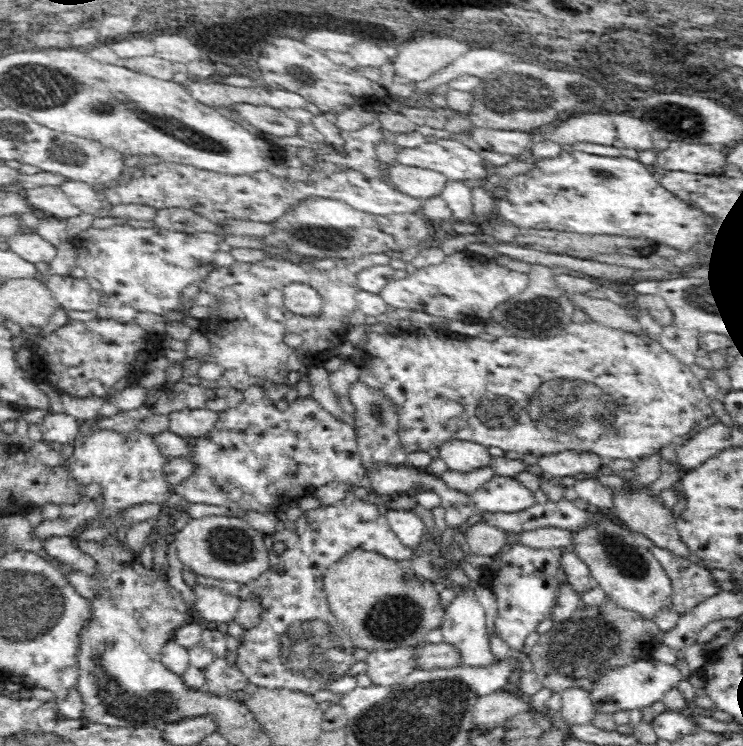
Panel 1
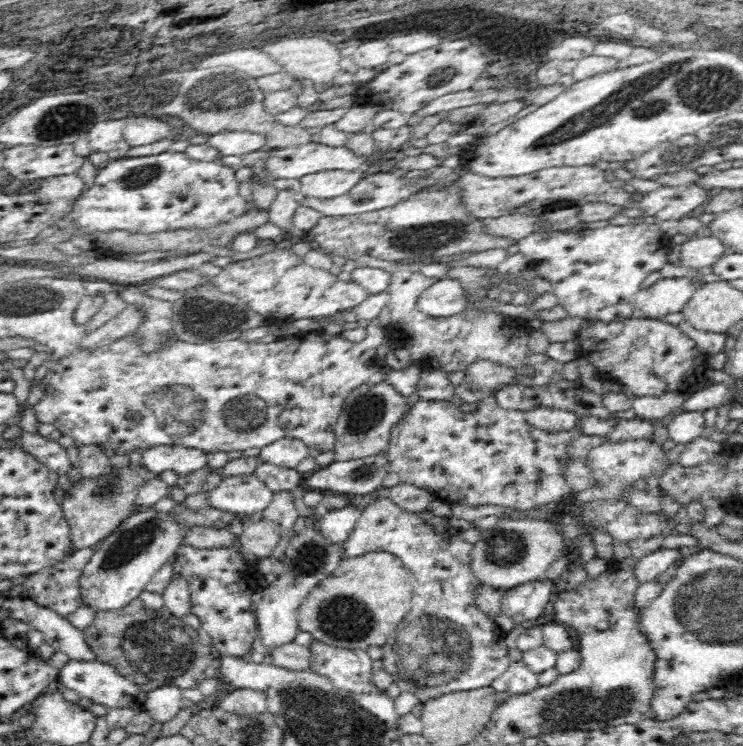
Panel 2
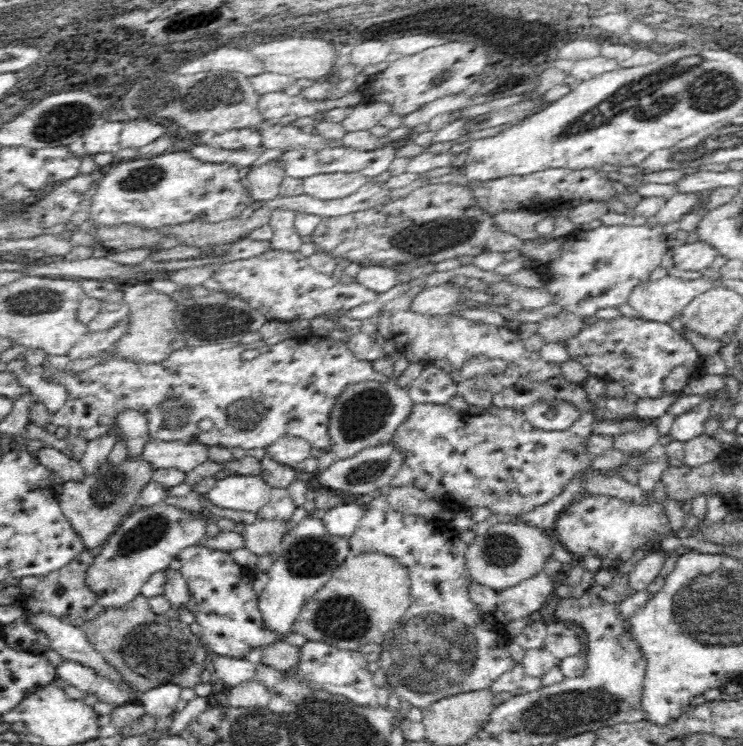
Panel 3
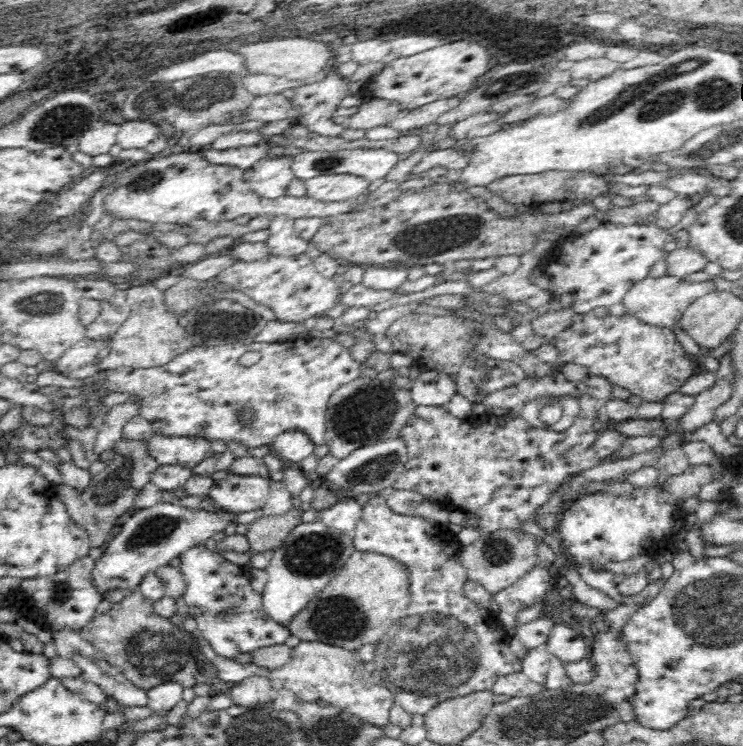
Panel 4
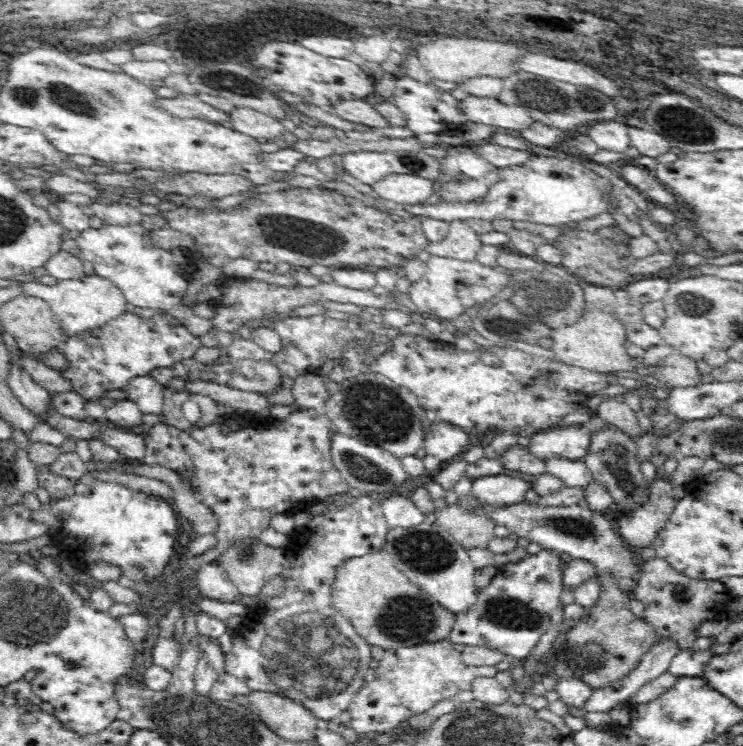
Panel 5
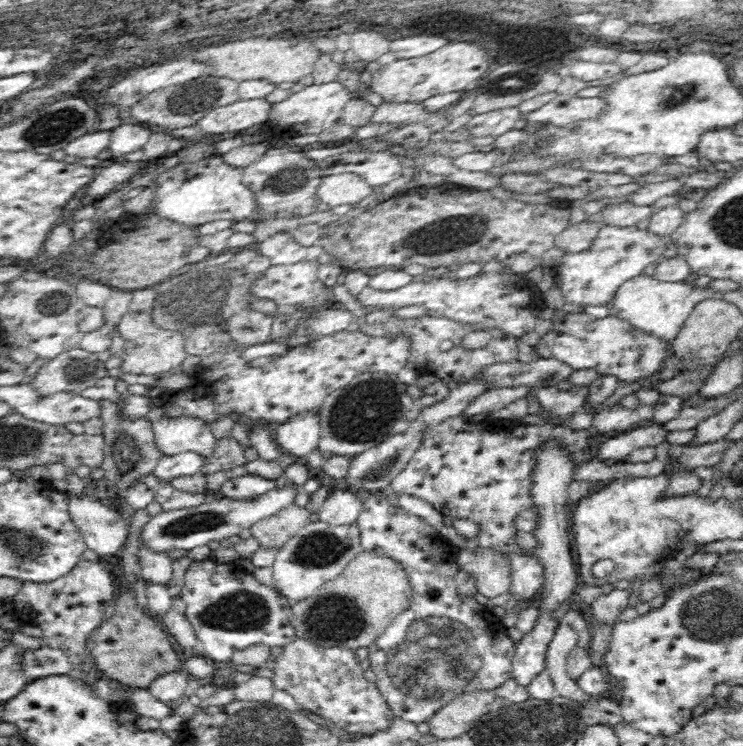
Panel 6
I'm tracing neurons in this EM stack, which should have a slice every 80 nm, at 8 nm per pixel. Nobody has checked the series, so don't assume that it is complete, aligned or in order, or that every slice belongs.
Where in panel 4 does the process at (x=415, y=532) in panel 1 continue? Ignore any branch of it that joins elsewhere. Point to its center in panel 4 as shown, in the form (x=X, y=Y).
(x=344, y=516)

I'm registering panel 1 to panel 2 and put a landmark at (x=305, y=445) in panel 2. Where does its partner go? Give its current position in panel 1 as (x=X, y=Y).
(x=437, y=445)

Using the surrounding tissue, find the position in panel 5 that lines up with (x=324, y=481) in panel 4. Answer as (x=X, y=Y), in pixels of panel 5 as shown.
(x=418, y=481)

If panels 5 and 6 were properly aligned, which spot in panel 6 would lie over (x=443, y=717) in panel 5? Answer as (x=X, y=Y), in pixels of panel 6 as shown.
(x=299, y=717)

